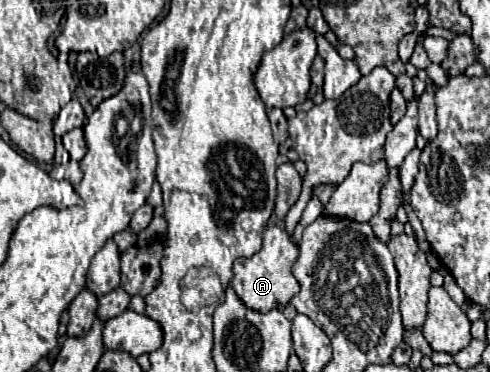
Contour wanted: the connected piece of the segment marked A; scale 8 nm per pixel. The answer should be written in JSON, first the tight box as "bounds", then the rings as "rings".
{"bounds":[232,225,298,313],"rings":[[[270,225],[262,235],[262,249],[252,257],[240,257],[234,261],[234,277],[232,287],[246,307],[266,313],[270,309],[284,311],[290,299],[298,293],[298,281],[292,275],[292,265],[298,259],[298,245],[286,233],[286,229],[278,225]]]}

